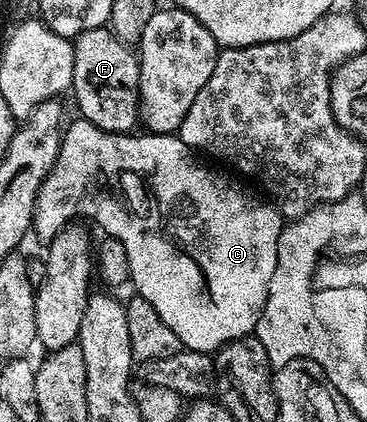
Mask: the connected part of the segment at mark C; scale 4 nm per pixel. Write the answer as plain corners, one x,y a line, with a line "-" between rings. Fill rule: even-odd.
75,119
72,125
70,122
63,134
63,142
59,148
55,165
46,180
43,181
43,186
39,188
39,195
35,200
33,233
36,233
43,240
43,243
50,243
58,233
64,232
70,226
67,224
75,216
92,217
104,229
102,232
106,236
115,237
123,244
125,255
129,255
131,281
136,287
138,296
153,303
153,307
157,307
157,315
161,315
161,319
165,319
165,323
174,331
177,339
181,339
184,350
211,355
218,351
222,345
228,345
230,341
236,341
238,337
254,334
269,295
269,279
273,279
273,271
277,267
277,239
281,239
285,218
274,204
250,197
241,186
234,185
229,178
222,177
221,174
214,173
211,169
206,169
198,161
200,158
178,135
146,131
140,133
140,137
124,133
107,133
105,130
97,128
93,123
82,119

